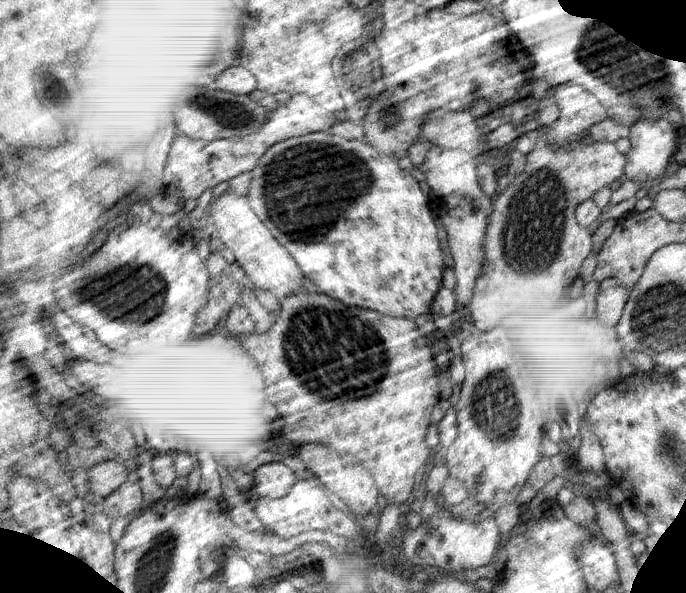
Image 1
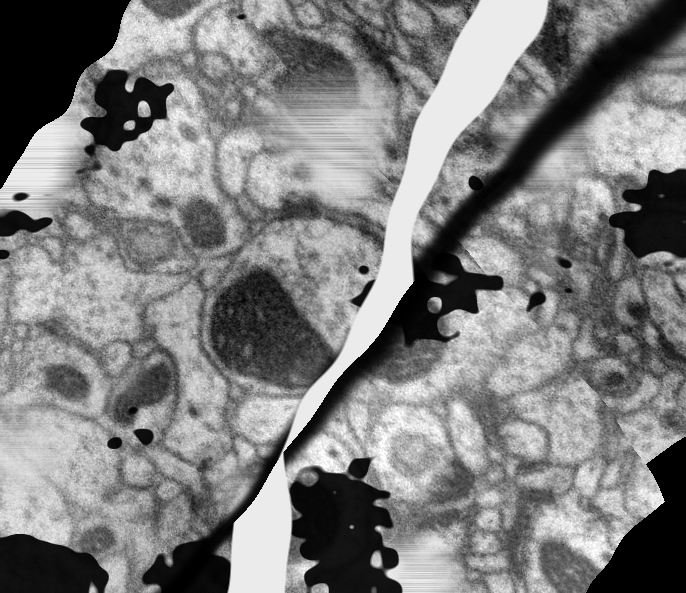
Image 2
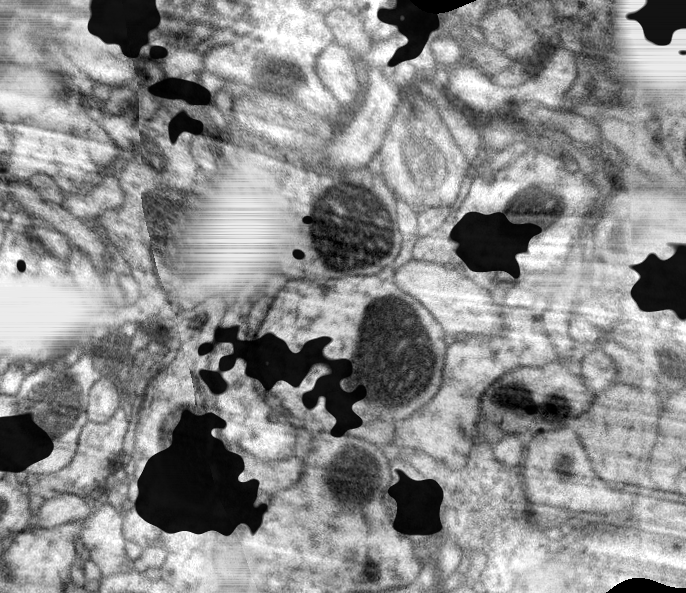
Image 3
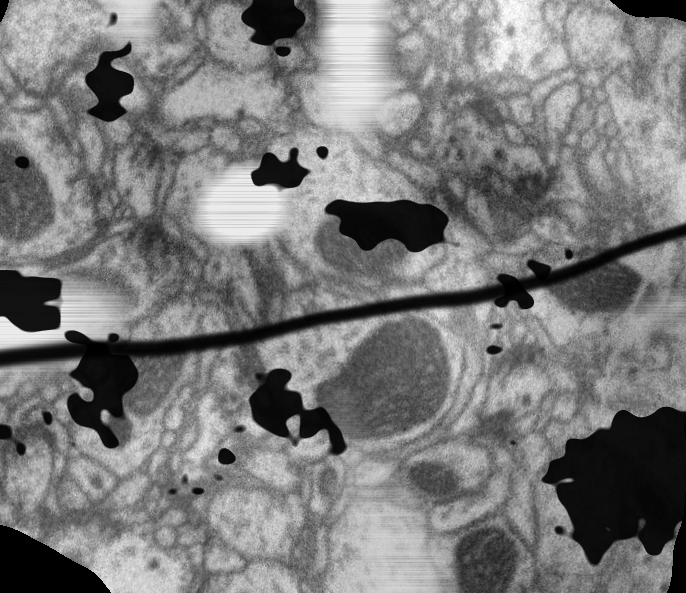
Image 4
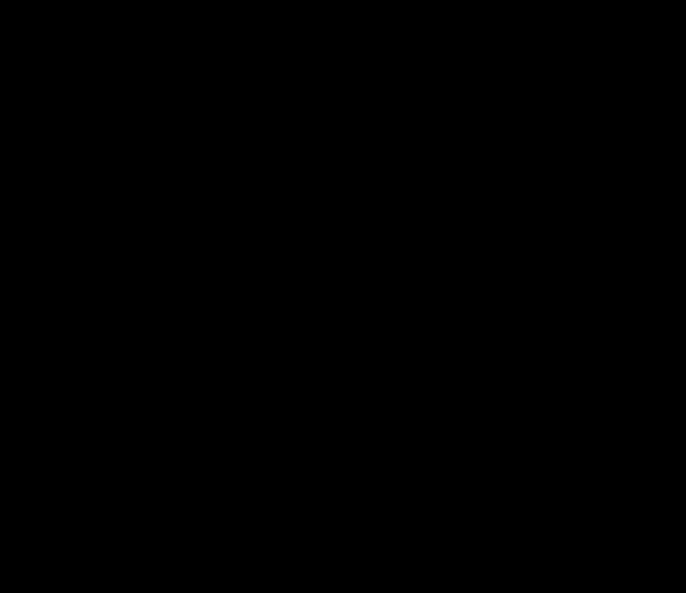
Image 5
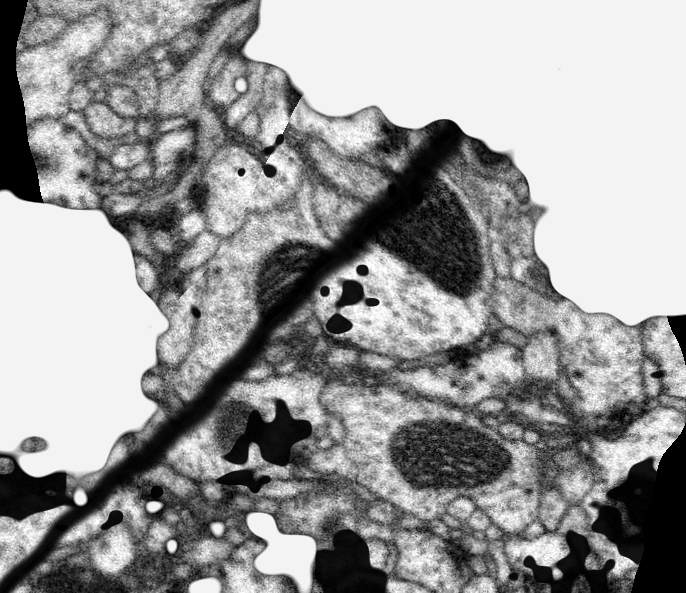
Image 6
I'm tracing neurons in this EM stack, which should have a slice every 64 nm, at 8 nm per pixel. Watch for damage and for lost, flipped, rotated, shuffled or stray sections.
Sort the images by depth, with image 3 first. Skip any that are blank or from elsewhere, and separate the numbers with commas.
3, 2, 1, 6, 4

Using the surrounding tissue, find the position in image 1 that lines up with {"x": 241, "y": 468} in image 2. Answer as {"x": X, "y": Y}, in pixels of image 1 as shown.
{"x": 180, "y": 220}

